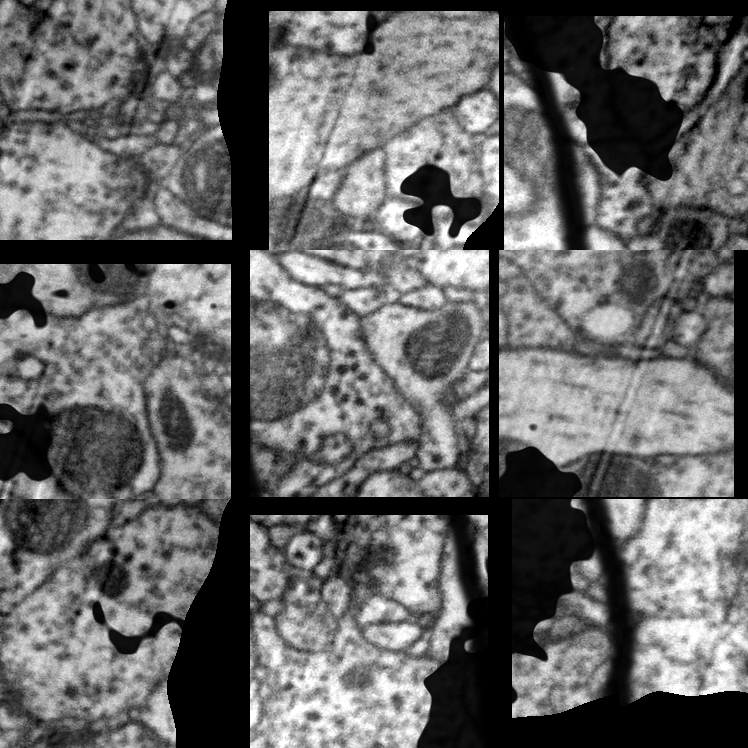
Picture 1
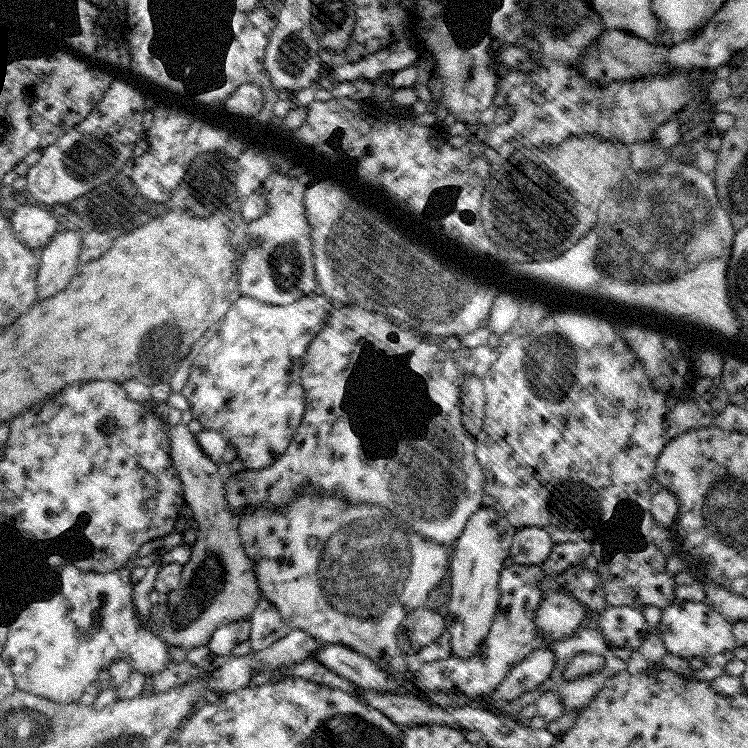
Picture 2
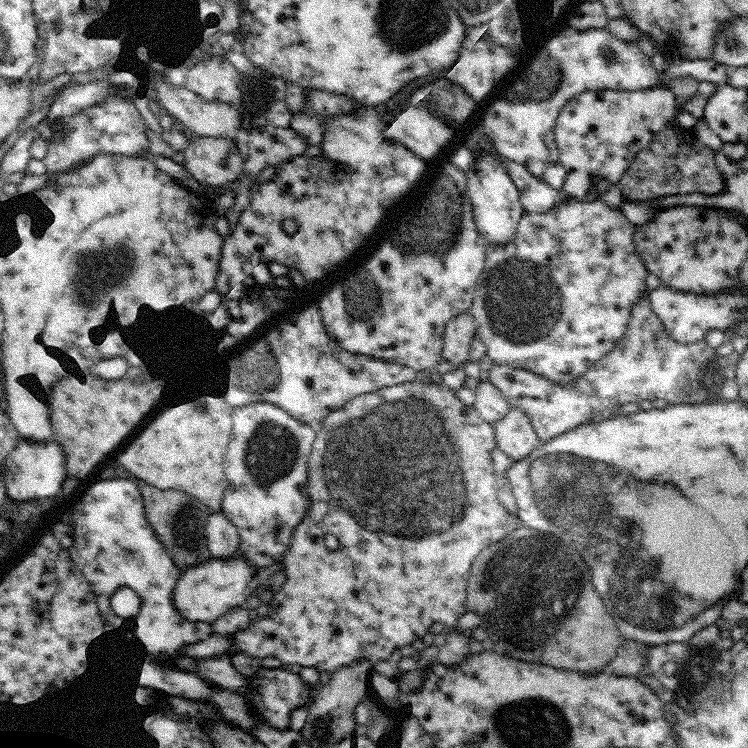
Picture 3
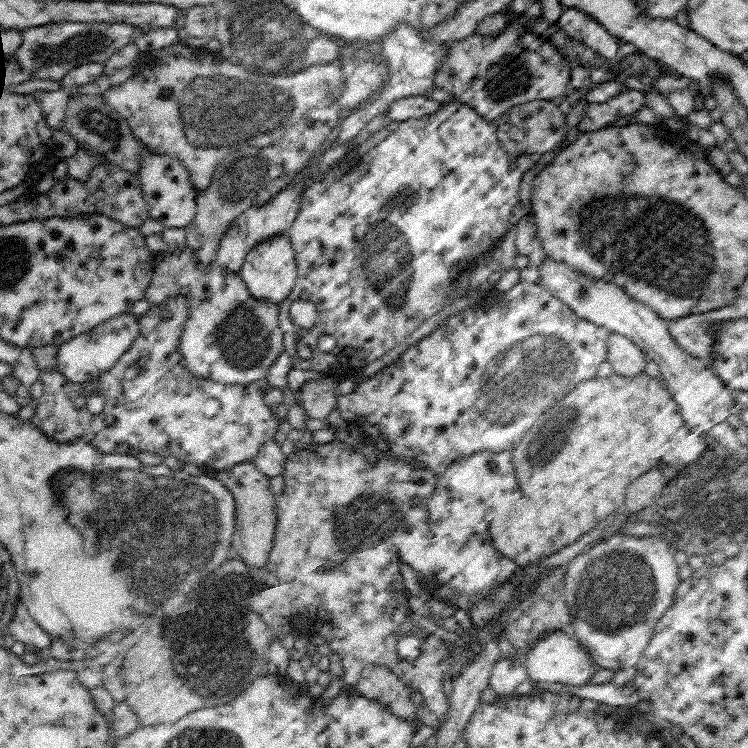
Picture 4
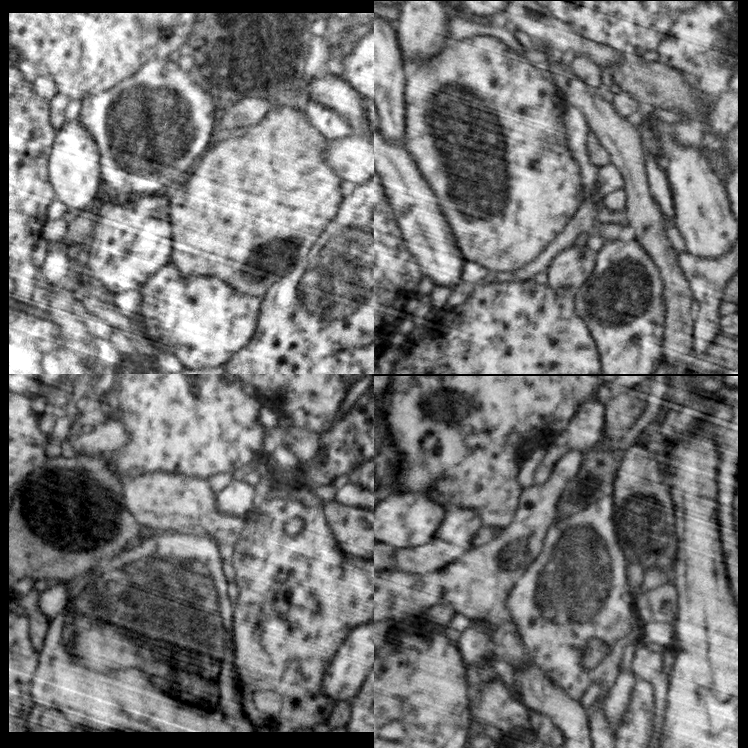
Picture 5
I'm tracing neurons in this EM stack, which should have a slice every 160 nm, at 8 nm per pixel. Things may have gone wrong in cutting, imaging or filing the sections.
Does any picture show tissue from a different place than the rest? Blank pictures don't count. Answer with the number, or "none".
none

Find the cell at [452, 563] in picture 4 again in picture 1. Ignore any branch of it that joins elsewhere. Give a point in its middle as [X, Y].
[623, 201]

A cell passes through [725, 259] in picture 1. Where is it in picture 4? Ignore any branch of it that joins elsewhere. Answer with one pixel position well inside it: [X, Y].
[318, 398]

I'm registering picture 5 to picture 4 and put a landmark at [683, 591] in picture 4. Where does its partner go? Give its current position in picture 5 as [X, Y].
[158, 67]

